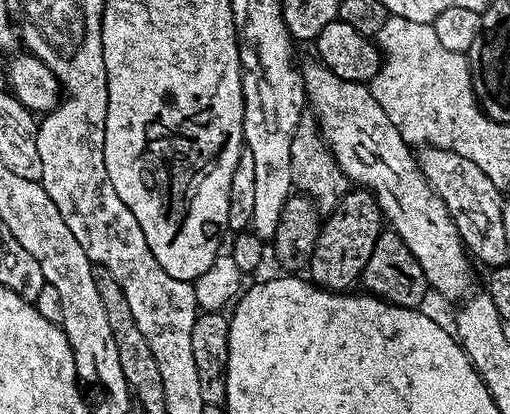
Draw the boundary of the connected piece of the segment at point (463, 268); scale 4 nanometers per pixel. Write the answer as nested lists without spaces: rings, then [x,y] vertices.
[[[319,61],[303,64],[304,93],[307,106],[311,114],[315,115],[320,131],[324,134],[324,140],[332,151],[332,156],[338,161],[342,173],[353,184],[371,191],[380,206],[380,214],[386,220],[387,226],[406,241],[406,249],[418,257],[418,265],[422,265],[422,273],[426,273],[426,281],[433,292],[445,295],[448,299],[460,301],[469,294],[468,286],[472,283],[473,260],[464,246],[462,237],[436,190],[426,181],[426,177],[420,172],[420,165],[413,148],[404,140],[402,133],[386,117],[386,109],[378,105],[378,101],[372,95],[371,86],[346,81],[338,77],[328,67]]]

